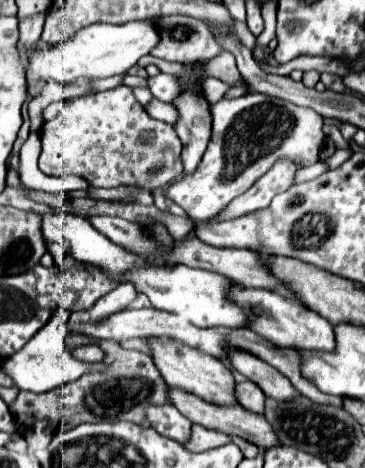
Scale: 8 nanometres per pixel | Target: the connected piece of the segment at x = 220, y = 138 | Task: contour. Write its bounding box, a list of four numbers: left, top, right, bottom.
[164,92,324,222]

